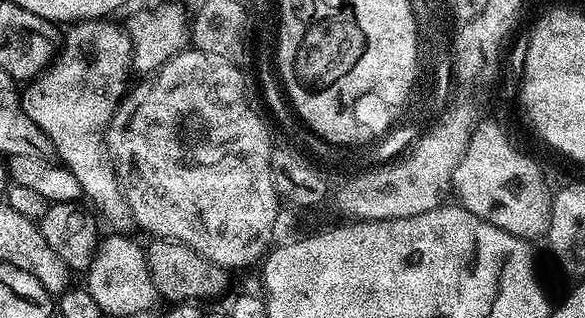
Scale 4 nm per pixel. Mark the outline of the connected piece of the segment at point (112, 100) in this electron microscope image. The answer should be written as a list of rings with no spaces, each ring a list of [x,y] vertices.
[[[110,18],[85,19],[76,21],[66,28],[67,36],[62,36],[61,46],[51,63],[39,75],[30,80],[22,88],[21,98],[23,108],[29,117],[49,137],[54,154],[62,166],[68,167],[77,177],[83,189],[84,196],[95,202],[94,210],[107,218],[110,230],[115,233],[127,233],[136,226],[133,213],[129,209],[129,201],[125,201],[125,193],[119,184],[111,154],[107,148],[107,127],[115,110],[119,108],[124,95],[129,90],[127,78],[133,75],[133,62],[131,52],[131,36],[128,28],[111,23]]]

